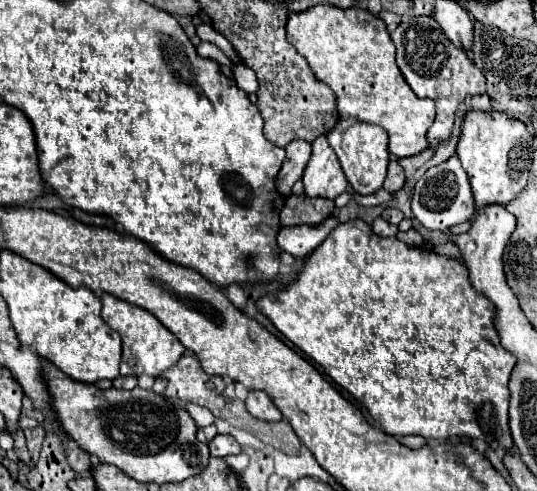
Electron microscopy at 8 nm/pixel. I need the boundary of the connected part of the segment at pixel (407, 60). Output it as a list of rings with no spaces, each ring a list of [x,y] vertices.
[[[418,17],[416,25],[404,29],[404,21],[390,33],[396,45],[396,63],[410,85],[410,89],[418,97],[430,97],[436,103],[436,119],[428,129],[428,143],[436,147],[436,143],[446,143],[452,135],[452,125],[456,121],[456,109],[472,95],[480,95],[486,91],[486,79],[476,65],[468,59],[466,53],[454,49],[450,41],[444,37],[442,27],[434,21],[434,17]]]

